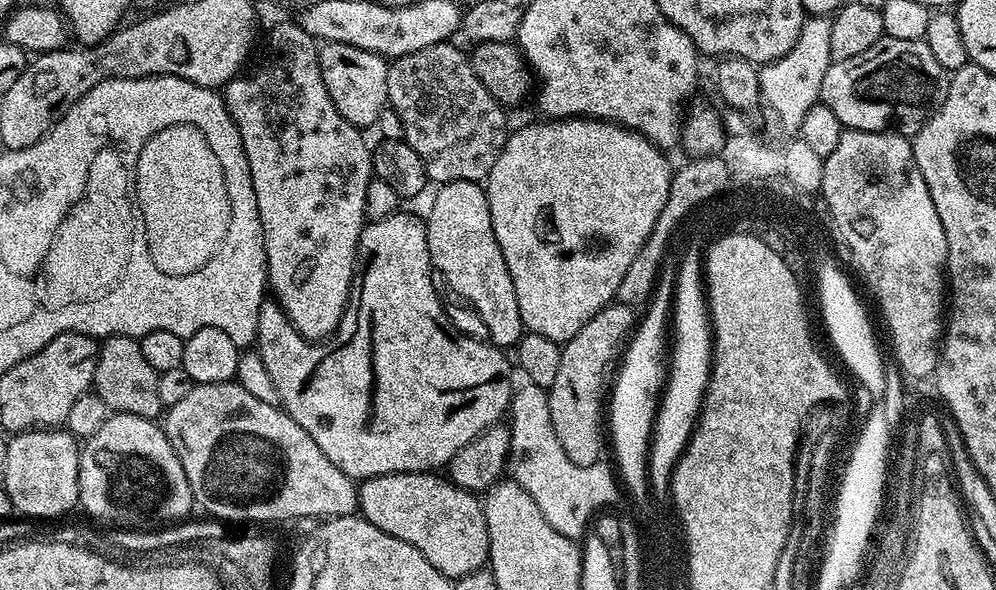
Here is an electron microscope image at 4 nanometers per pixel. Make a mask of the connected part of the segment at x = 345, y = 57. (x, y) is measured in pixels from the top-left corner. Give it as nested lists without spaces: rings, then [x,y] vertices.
[[[325,43],[319,54],[322,82],[326,82],[326,90],[334,106],[338,106],[338,114],[355,128],[371,129],[388,104],[386,78],[389,61],[378,54],[370,54],[370,50],[358,50],[358,46],[345,44]]]

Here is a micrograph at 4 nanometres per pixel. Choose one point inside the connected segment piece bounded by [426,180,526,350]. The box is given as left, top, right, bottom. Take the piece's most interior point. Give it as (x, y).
(464, 252)

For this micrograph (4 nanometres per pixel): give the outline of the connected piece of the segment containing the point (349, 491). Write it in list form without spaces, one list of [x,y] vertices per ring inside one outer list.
[[[238,383],[193,384],[190,394],[186,394],[186,398],[180,399],[175,406],[163,413],[162,427],[182,462],[182,470],[186,470],[186,482],[190,482],[193,501],[199,507],[201,504],[210,515],[217,516],[220,520],[233,520],[236,524],[268,524],[271,520],[292,522],[300,516],[331,518],[357,515],[360,503],[357,481],[345,474],[338,466],[334,466],[334,462],[330,462],[330,458],[326,458],[326,454],[322,454],[322,450],[318,450],[318,442],[314,442],[314,438],[310,438],[310,434],[306,434],[306,430],[302,430],[302,426],[298,426],[298,422],[294,422],[294,418],[290,418],[283,407],[275,408],[262,402],[259,398],[254,398],[254,394],[242,390],[242,386]]]

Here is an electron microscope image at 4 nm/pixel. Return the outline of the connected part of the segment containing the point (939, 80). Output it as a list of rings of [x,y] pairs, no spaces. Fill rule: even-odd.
[[[884,35],[881,40],[874,42],[874,46],[870,46],[870,50],[866,50],[862,54],[858,54],[858,58],[833,60],[831,66],[826,70],[826,78],[822,78],[822,90],[820,91],[819,103],[828,106],[831,113],[838,118],[838,122],[843,124],[845,129],[853,128],[854,130],[870,130],[871,132],[886,132],[891,130],[901,134],[914,134],[936,113],[936,111],[940,109],[942,102],[946,102],[949,79],[950,73],[942,66],[938,66],[938,61],[934,59],[934,54],[930,51],[930,46],[925,44],[923,40],[890,38],[889,36]]]

